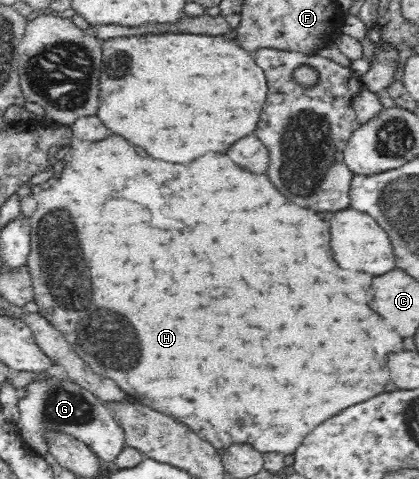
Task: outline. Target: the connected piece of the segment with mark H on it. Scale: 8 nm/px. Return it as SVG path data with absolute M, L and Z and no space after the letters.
M109 136L105 140L87 144L72 143L72 146L64 156L65 166L59 179L49 179L44 189L34 194L37 207L30 217L30 253L27 265L35 292L34 301L39 306L38 314L64 335L74 352L98 375L111 378L130 400L133 398L137 403L141 402L157 412L173 416L179 424L189 426L193 432L199 434L199 438L211 443L216 449L226 449L231 444L245 442L255 446L261 453L276 452L284 455L293 454L303 442L303 438L317 424L325 422L327 418L339 414L349 406L355 406L357 402L369 400L371 396L385 392L385 384L391 380L387 356L391 352L399 352L399 348L403 348L403 340L395 336L395 330L387 320L383 320L371 310L365 310L367 306L359 298L361 292L367 292L365 288L371 284L373 276L343 270L335 264L329 246L329 222L323 220L317 212L293 204L283 194L279 194L279 190L271 184L265 174L253 174L249 170L239 168L227 158L227 154L205 154L193 160L191 164L173 164L141 156L121 136Z

